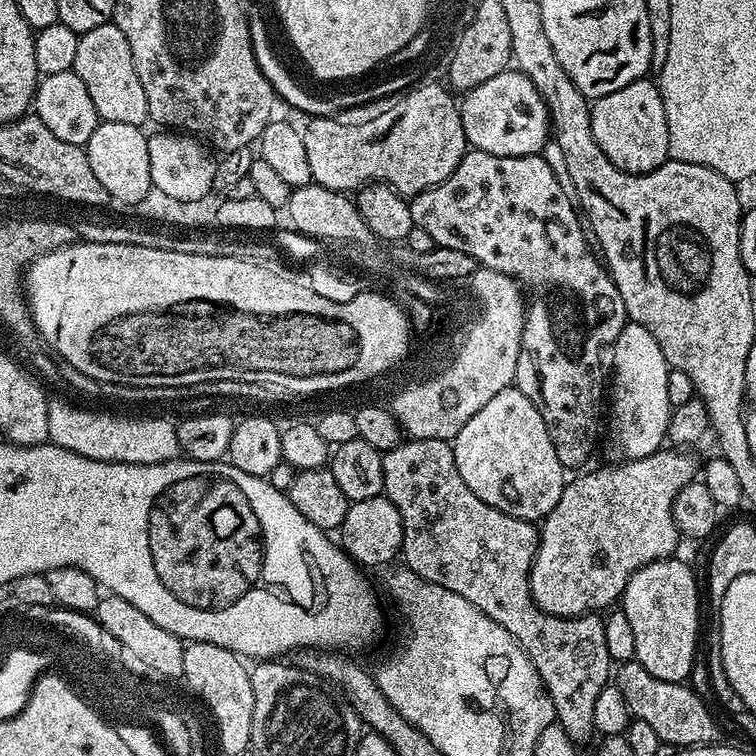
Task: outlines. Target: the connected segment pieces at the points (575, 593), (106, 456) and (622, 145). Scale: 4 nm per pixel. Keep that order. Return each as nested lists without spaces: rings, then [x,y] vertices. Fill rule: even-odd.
[[[661,450],[649,456],[628,458],[625,464],[600,468],[597,472],[585,471],[580,474],[585,476],[565,483],[558,506],[554,506],[539,525],[536,557],[528,573],[532,600],[545,615],[573,618],[599,613],[599,608],[611,609],[615,605],[612,603],[623,597],[625,586],[639,568],[675,553],[672,551],[676,548],[678,533],[672,517],[672,503],[693,476],[691,458],[674,452],[677,451]]]
[[[55,398],[48,401],[48,440],[66,451],[110,464],[165,464],[182,452],[177,425],[168,420],[127,420],[124,416],[87,412]]]
[[[641,78],[614,90],[614,94],[599,97],[591,105],[592,133],[594,142],[623,172],[643,174],[661,168],[668,159],[670,134],[666,122],[666,106],[660,93],[660,85],[655,79]]]

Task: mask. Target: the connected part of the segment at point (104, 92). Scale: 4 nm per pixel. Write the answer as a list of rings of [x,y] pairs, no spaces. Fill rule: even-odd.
[[[115,22],[102,26],[94,26],[94,30],[79,33],[78,54],[74,57],[72,71],[86,82],[86,90],[94,102],[94,110],[101,121],[122,122],[144,126],[149,123],[146,90],[138,78],[138,70],[134,66],[134,57],[130,50],[130,42],[126,42],[126,34],[118,30]]]

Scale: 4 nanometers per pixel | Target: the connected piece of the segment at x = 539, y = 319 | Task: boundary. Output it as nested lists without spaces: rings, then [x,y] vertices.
[[[469,150],[465,152],[463,158],[458,162],[458,166],[442,183],[416,193],[415,196],[411,197],[410,203],[412,205],[413,225],[419,231],[421,228],[432,239],[433,245],[464,252],[470,258],[474,258],[477,265],[494,270],[501,276],[514,278],[515,283],[521,289],[528,288],[528,296],[526,292],[528,305],[524,310],[524,329],[520,335],[521,350],[518,354],[514,384],[522,394],[526,394],[526,398],[530,398],[536,403],[538,414],[542,414],[542,418],[546,422],[546,430],[550,434],[552,445],[558,454],[558,462],[566,470],[580,467],[583,469],[585,467],[583,464],[595,454],[596,443],[600,440],[600,419],[606,416],[606,361],[609,359],[610,349],[615,345],[618,336],[622,334],[624,325],[628,320],[628,311],[622,302],[622,294],[618,294],[618,286],[612,281],[612,275],[608,273],[607,267],[601,263],[593,249],[593,253],[588,249],[589,237],[586,235],[581,213],[578,211],[573,197],[568,196],[566,190],[562,190],[562,186],[558,186],[558,178],[554,178],[554,170],[550,170],[550,166],[544,161],[543,155],[495,156],[489,152]]]

